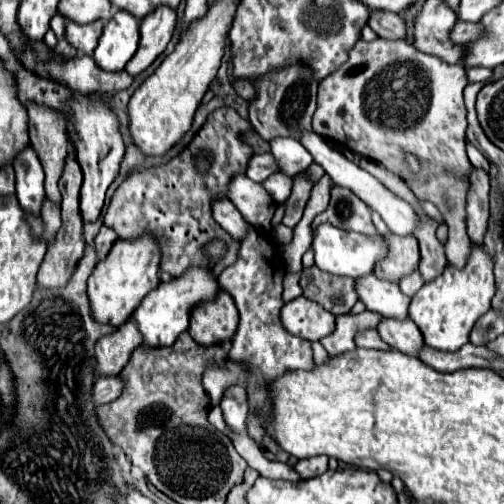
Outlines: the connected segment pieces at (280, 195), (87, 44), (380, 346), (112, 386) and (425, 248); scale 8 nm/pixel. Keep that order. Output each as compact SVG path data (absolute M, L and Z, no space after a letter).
M277 172L277 174L271 174L271 178L267 178L263 182L263 188L271 194L271 198L275 202L285 202L289 198L289 192L291 192L291 186L293 186L293 180L283 174L283 172Z
M65 20L65 38L67 42L77 48L81 54L93 54L97 40L101 36L103 30L103 22L91 22L91 24L77 24L71 20Z
M367 328L355 334L355 344L359 348L375 348L375 350L389 350L389 346L381 340L377 328Z
M121 374L97 378L97 382L95 382L95 386L93 386L93 398L95 398L95 404L101 406L101 404L107 404L107 402L119 398L121 392L125 390L123 386L125 386L125 382L123 382Z
M419 218L419 226L413 232L413 236L419 240L419 250L421 250L419 272L425 282L429 282L431 278L437 278L437 274L441 274L447 264L445 250L435 236L437 226L439 222L433 218Z

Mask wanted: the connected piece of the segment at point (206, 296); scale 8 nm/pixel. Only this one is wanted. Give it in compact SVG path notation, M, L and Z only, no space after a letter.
M189 266L191 270L185 270L185 274L169 280L169 282L159 282L159 286L149 292L137 310L133 312L133 318L137 320L137 326L145 338L143 344L147 346L171 346L181 332L189 328L189 316L191 308L199 306L203 302L211 302L217 298L221 286L217 278L211 276L211 266L201 268L201 266Z

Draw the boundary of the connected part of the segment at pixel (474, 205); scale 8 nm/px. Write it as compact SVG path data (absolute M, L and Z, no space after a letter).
M483 168L471 170L471 186L467 192L467 234L471 242L481 244L483 234L487 230L489 218L489 176Z

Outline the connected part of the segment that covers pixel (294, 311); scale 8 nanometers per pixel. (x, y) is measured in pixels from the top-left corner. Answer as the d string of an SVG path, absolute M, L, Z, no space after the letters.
M299 296L281 308L281 324L287 332L315 342L335 330L335 316L317 302Z

